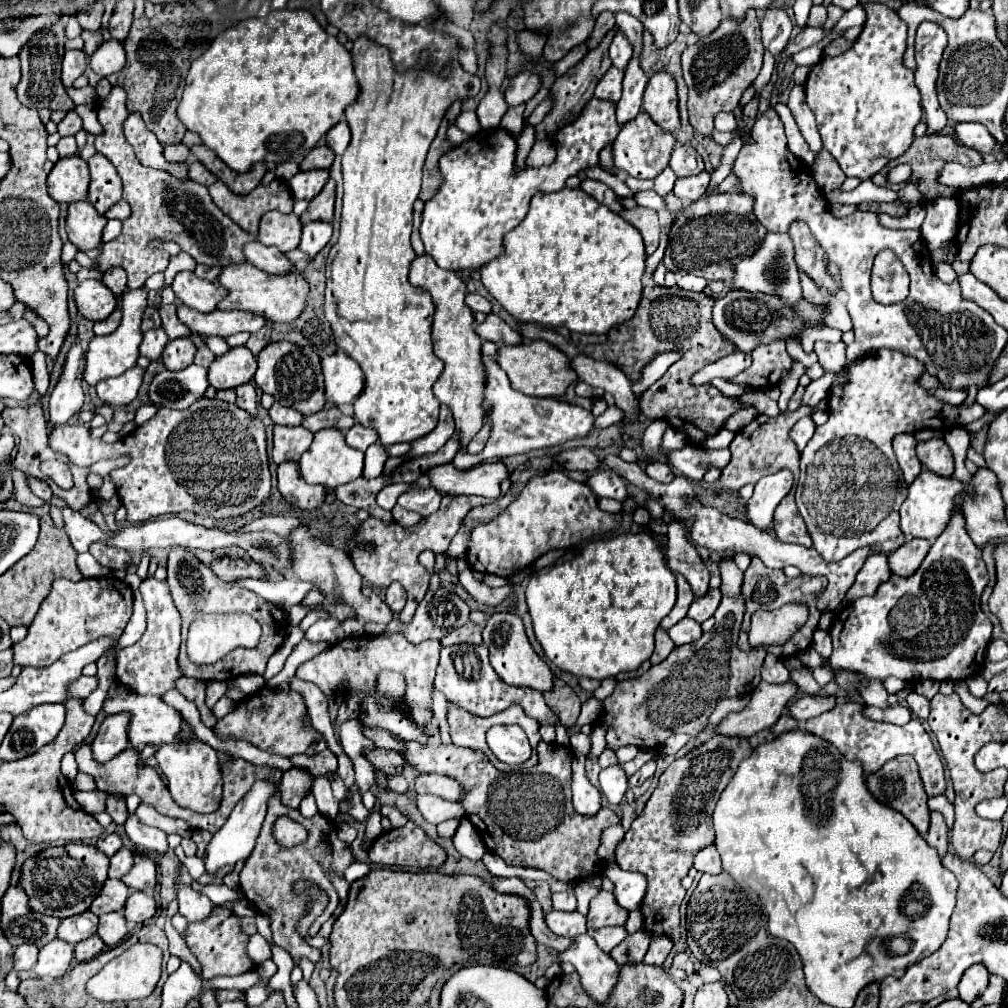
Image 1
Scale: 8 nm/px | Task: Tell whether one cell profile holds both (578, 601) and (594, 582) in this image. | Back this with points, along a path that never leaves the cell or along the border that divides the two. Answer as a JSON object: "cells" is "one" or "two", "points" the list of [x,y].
{"cells":"one","points":[[586,592]]}

